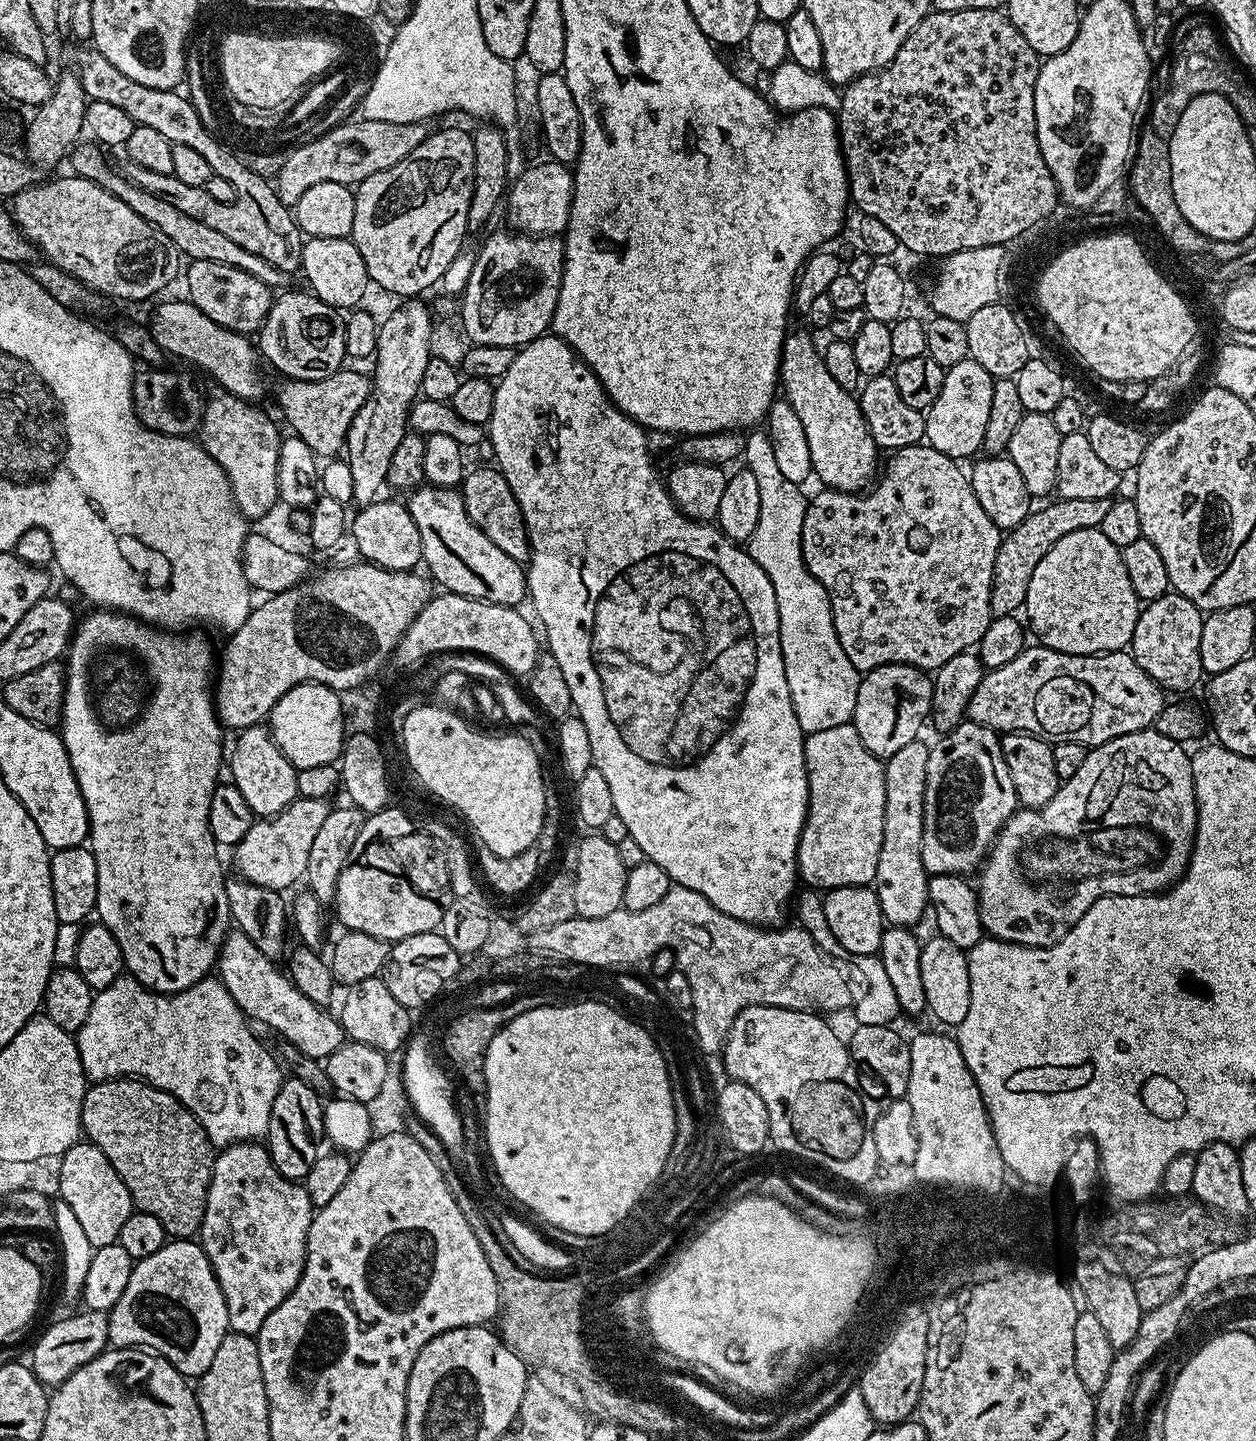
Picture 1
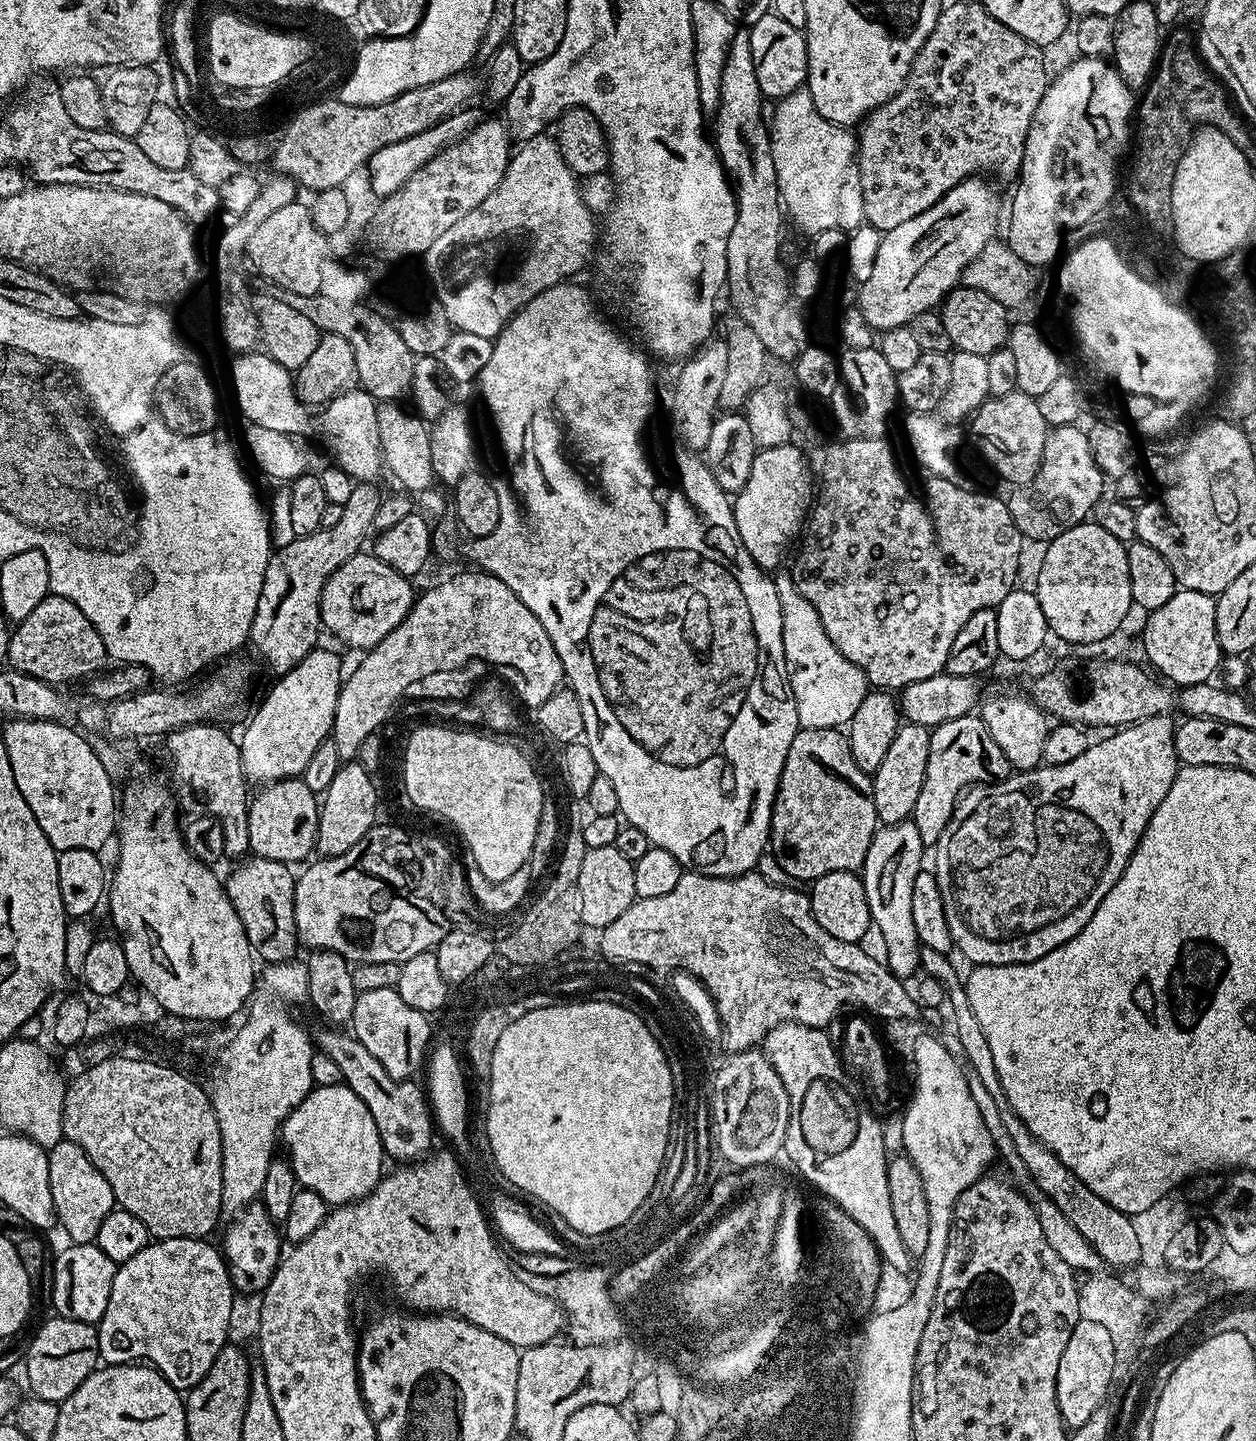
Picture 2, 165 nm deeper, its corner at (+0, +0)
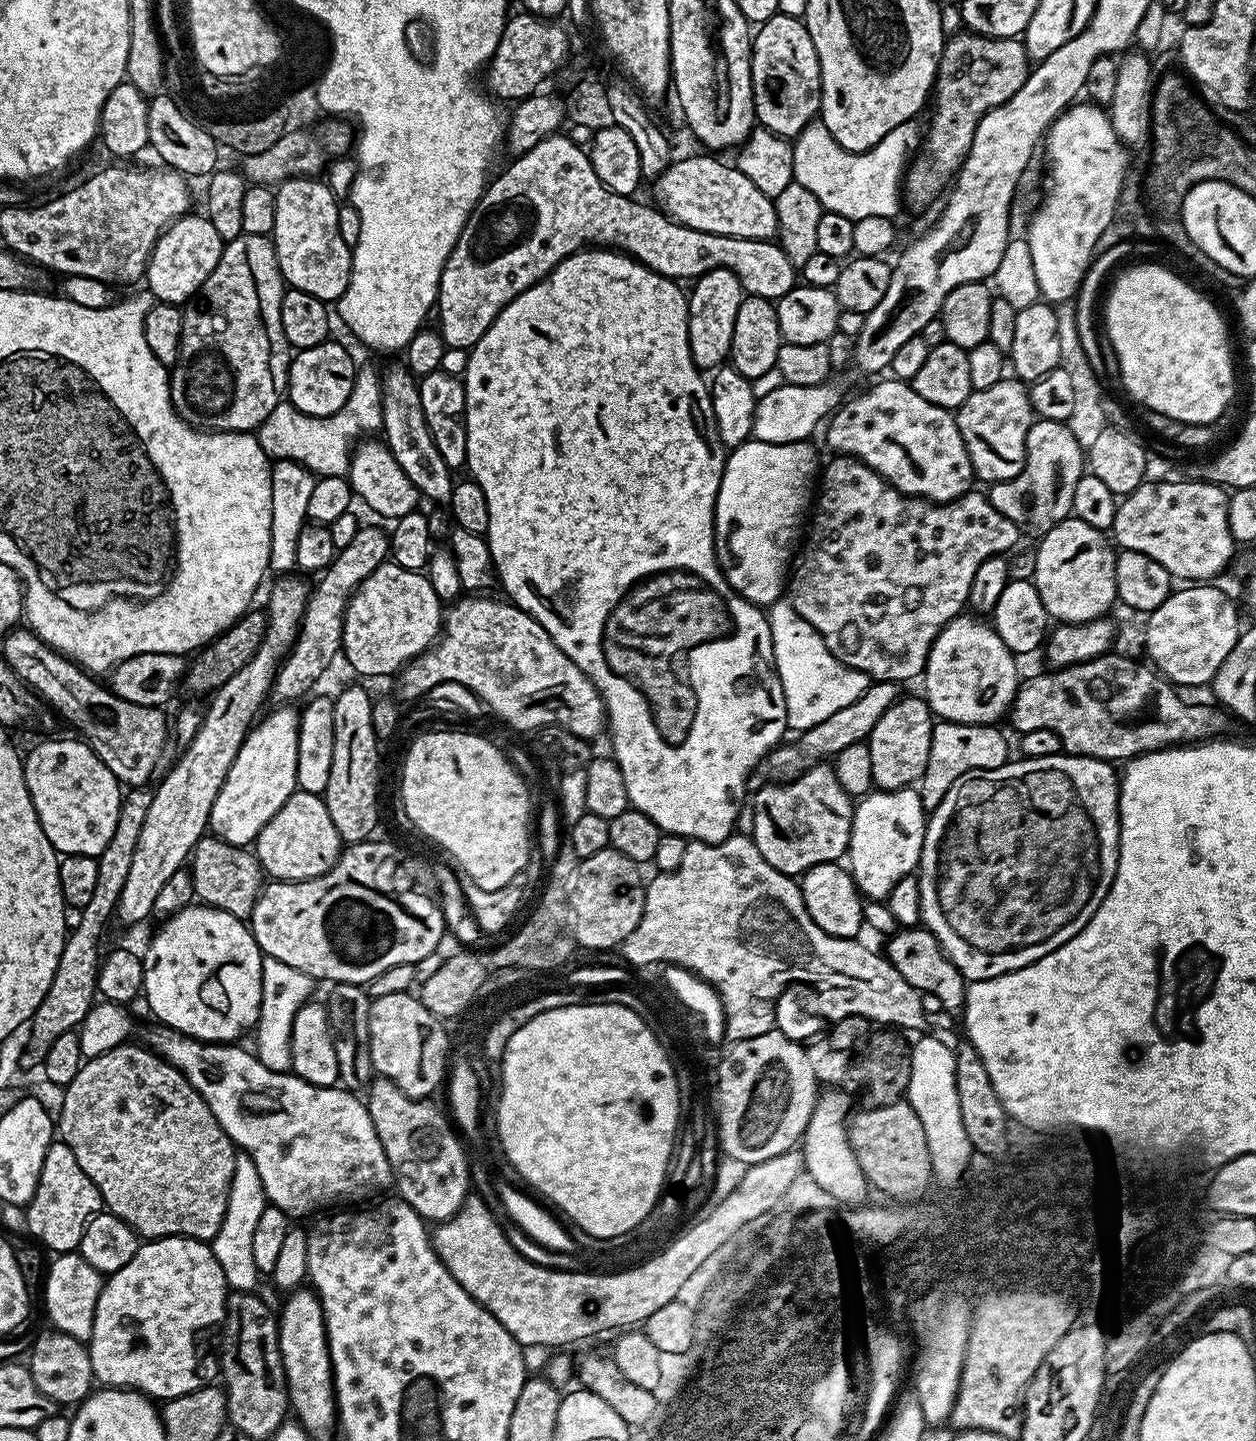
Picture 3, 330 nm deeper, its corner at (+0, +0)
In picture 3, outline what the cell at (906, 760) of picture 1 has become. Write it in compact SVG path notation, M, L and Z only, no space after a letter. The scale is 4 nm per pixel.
M919 695L907 696L897 700L884 711L866 741L870 750L873 785L886 792L913 787L924 777L926 762L930 758L934 717L927 700Z

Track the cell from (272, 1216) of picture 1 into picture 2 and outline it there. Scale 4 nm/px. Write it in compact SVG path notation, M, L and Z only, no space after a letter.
M263 1203L249 1204L243 1212L231 1221L232 1224L224 1232L222 1255L228 1265L228 1276L232 1279L232 1287L237 1293L263 1293L264 1287L276 1272L282 1259L282 1232L277 1221L273 1220Z

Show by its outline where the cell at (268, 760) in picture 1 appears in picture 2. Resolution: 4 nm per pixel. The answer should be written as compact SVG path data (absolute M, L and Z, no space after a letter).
M300 778L275 780L273 784L263 785L257 792L260 793L251 797L248 806L251 851L262 858L280 860L289 866L295 865L295 860L312 856L320 816L317 793L312 792Z

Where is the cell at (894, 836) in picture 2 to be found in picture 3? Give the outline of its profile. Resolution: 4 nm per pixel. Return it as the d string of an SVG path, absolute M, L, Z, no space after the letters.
M915 787L899 788L893 792L873 790L855 805L846 860L850 865L853 882L867 899L887 901L890 890L894 890L894 886L898 886L902 878L913 875L919 869L925 827L926 810L922 806L919 791Z

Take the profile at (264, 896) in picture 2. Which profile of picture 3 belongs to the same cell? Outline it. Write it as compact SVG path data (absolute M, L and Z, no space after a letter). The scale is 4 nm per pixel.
M205 834L192 848L190 871L196 891L195 899L199 903L234 914L243 921L251 917L260 889L266 884L266 873L260 867L255 851L221 840L215 834Z

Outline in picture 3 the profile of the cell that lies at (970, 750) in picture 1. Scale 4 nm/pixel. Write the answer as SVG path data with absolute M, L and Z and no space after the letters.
M940 722L932 729L930 758L926 762L924 777L918 782L920 801L925 810L931 810L946 798L950 786L962 774L978 768L997 768L1009 763L1008 740L991 724L949 724Z

